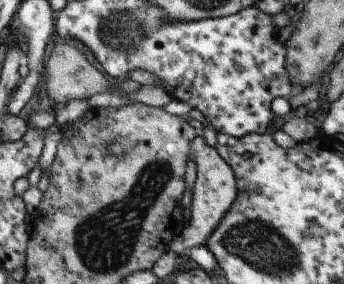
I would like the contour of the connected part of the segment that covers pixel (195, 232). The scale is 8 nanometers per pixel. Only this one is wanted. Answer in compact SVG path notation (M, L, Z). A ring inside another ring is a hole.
M194 136L189 143L189 153L192 155L196 168L196 175L191 188L189 224L180 234L180 237L173 241L171 250L180 255L185 250L196 245L204 245L209 233L216 227L220 218L228 211L230 204L236 197L236 186L234 174L227 163L220 159L216 150L204 144L199 136Z

